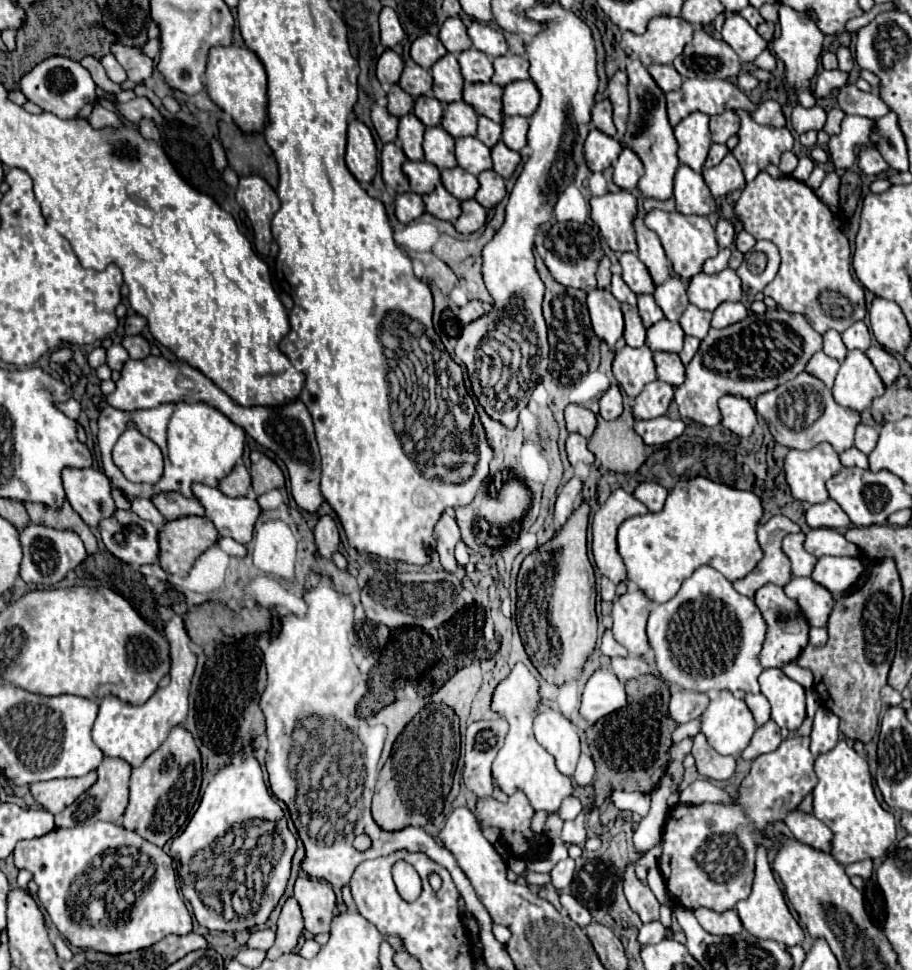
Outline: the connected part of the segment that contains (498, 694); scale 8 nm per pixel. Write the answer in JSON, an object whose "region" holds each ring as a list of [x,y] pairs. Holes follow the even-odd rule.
{"region":[[[521,662],[515,664],[509,676],[501,680],[493,690],[491,710],[509,722],[505,744],[499,750],[497,758],[493,760],[493,776],[497,778],[505,794],[513,794],[515,788],[521,788],[535,810],[549,810],[549,814],[555,814],[563,798],[567,798],[567,794],[573,792],[573,786],[571,786],[571,778],[555,770],[555,760],[551,758],[551,754],[547,754],[547,750],[543,750],[543,746],[533,736],[533,718],[535,718],[535,710],[539,710],[539,700],[541,700],[539,682]],[[529,684],[531,684],[531,692],[525,698],[523,692]]]}

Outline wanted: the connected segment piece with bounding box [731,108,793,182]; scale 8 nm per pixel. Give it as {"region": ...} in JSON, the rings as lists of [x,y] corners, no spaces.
{"region":[[[741,108],[735,110],[741,120],[737,146],[731,152],[743,168],[745,180],[753,180],[767,164],[779,164],[779,156],[793,148],[793,136],[787,128],[771,128],[757,124],[753,116]]]}

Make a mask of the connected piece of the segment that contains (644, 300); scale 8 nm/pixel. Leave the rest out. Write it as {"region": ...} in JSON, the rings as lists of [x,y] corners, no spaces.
{"region":[[[641,294],[639,300],[637,300],[637,306],[639,306],[639,314],[641,314],[641,320],[643,320],[643,326],[649,328],[653,326],[655,322],[663,320],[663,312],[661,308],[655,304],[653,296],[651,294]]]}

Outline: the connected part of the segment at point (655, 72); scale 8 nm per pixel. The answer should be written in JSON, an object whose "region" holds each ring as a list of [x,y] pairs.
{"region":[[[651,64],[649,66],[649,74],[653,76],[653,80],[659,84],[659,88],[663,92],[671,92],[671,90],[679,90],[681,86],[681,76],[679,72],[671,66],[671,64]]]}

